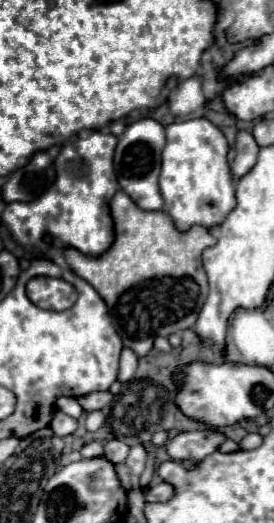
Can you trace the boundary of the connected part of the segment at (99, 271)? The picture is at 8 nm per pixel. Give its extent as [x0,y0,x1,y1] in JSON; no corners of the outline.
[63,191,217,357]

